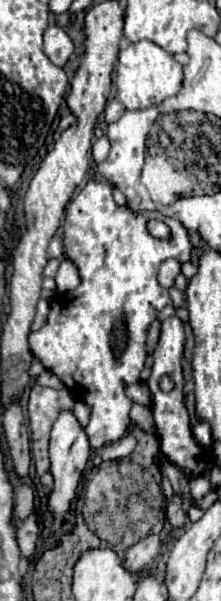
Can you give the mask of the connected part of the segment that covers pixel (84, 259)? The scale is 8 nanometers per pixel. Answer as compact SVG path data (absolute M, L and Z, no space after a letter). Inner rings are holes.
M91 180L87 186L67 204L65 224L63 224L63 244L67 256L77 264L81 284L55 298L55 310L49 314L49 322L39 330L29 334L29 346L35 358L43 362L47 370L63 380L75 400L85 402L91 408L91 422L85 428L91 448L97 450L105 444L119 440L127 428L131 426L129 410L133 402L125 396L123 384L139 382L139 374L143 370L147 352L145 338L149 324L157 318L157 314L171 302L167 290L157 282L159 264L167 258L175 258L179 262L191 260L191 242L189 234L181 222L173 218L163 217L158 212L133 212L129 208L117 206L111 196L111 186L107 182ZM149 219L161 219L171 228L171 240L157 240L147 234L146 225Z

